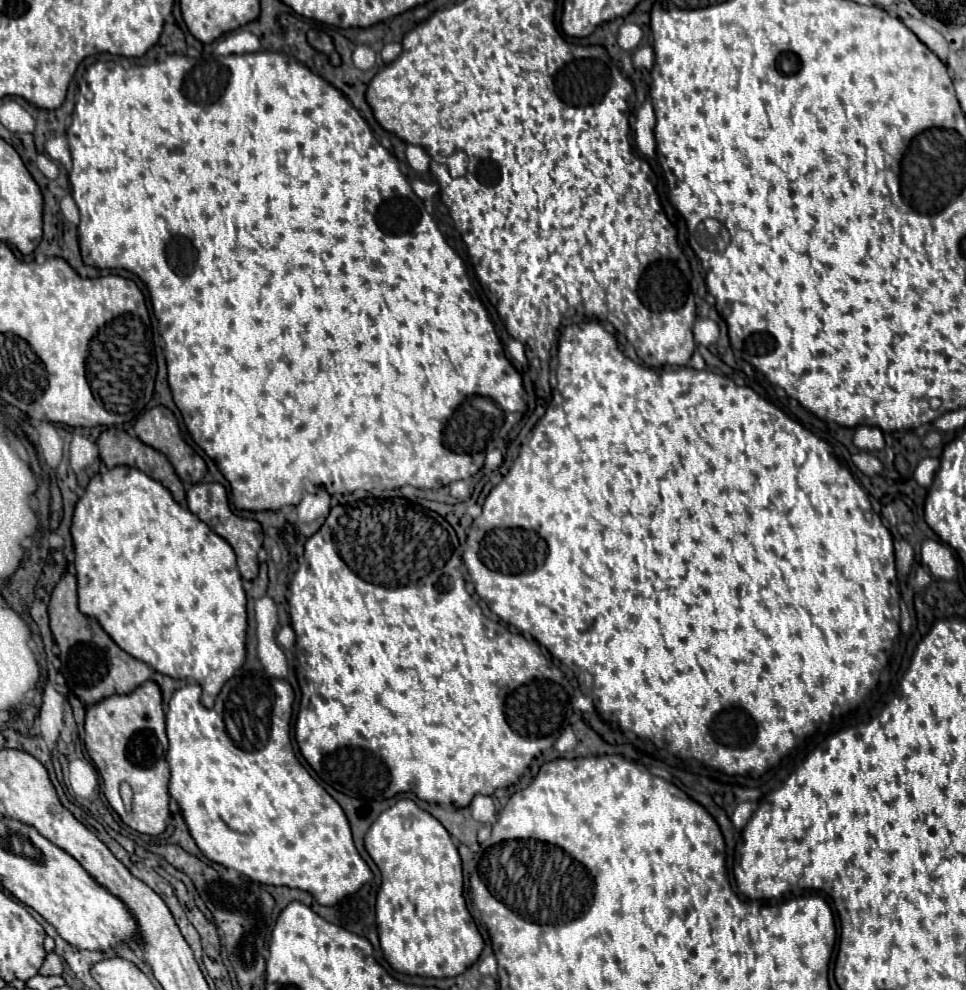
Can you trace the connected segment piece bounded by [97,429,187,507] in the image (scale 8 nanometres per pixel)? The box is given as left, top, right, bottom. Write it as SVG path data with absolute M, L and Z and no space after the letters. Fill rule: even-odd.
M105 429L99 439L97 439L97 445L99 445L99 455L101 455L101 461L107 465L107 467L117 467L117 465L129 465L129 467L137 467L141 471L145 471L149 477L161 481L171 493L173 493L173 499L179 503L179 505L187 505L185 501L185 489L183 489L183 483L181 479L177 477L173 465L169 463L169 459L159 453L157 449L145 445L145 443L139 443L135 437L131 437L129 433L121 431L121 429Z

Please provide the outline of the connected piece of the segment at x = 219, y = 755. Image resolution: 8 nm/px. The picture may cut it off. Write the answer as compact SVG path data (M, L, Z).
M237 673L233 679L229 679L223 685L223 689L217 695L215 705L211 709L207 709L201 703L201 687L197 683L189 683L185 687L177 689L171 703L169 703L169 711L167 711L167 737L169 737L167 761L169 761L169 767L171 767L169 793L179 803L193 839L197 841L199 849L207 855L207 859L211 859L211 861L215 861L223 867L235 869L239 873L245 873L253 881L259 881L259 883L265 883L265 885L287 885L287 887L309 891L317 899L319 905L335 905L337 901L341 901L343 897L359 891L367 881L371 881L373 873L371 873L369 865L361 859L359 851L355 849L349 821L347 821L343 809L339 807L339 803L309 775L309 771L299 763L299 759L293 753L291 737L289 737L293 699L295 699L293 687L285 679L275 679L275 677L269 677L269 675L251 675L251 673Z

